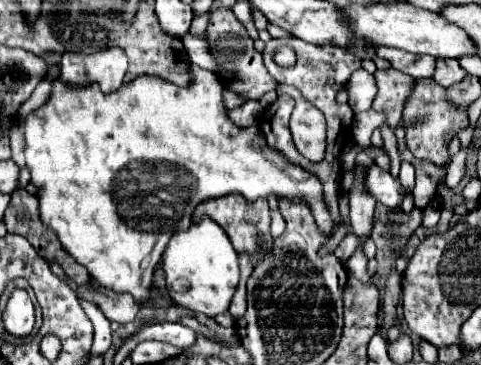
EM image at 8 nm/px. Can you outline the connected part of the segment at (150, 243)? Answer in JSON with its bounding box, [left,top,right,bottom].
[24,65,342,301]

